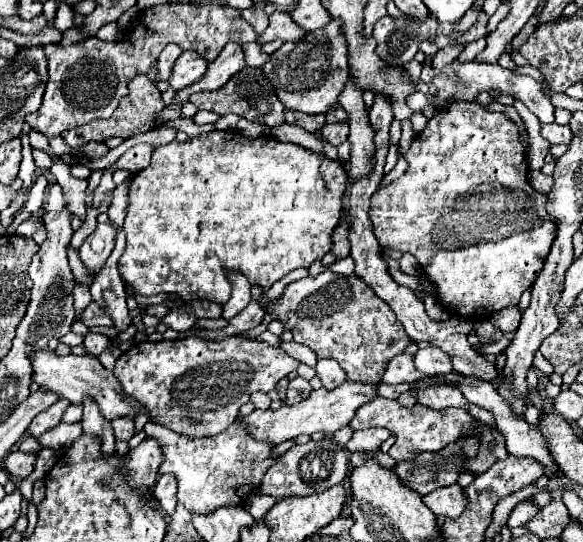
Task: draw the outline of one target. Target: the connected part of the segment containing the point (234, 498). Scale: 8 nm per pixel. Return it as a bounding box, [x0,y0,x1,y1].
[143,422,279,514]

